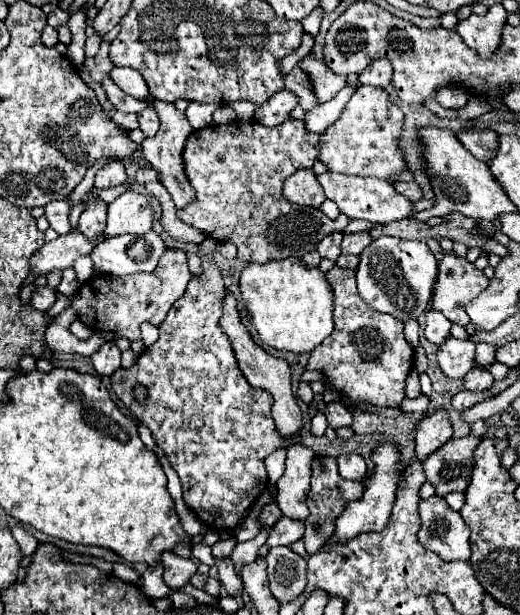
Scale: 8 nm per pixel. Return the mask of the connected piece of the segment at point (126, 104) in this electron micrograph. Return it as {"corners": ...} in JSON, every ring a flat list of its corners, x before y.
{"corners":[[107,75,103,77,103,83,101,83,101,85,103,85,105,93,107,93,107,99,113,103,113,107,119,109,119,111,123,111,123,113,139,113,139,111,143,111,143,109,149,107,149,101,137,99,137,97,131,97,131,95,127,95,127,93,123,93,123,91,113,83,113,79,109,79]]}

